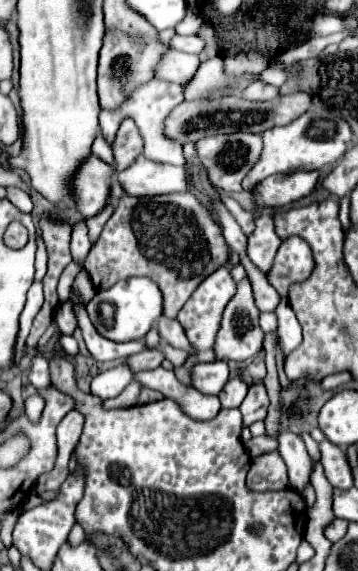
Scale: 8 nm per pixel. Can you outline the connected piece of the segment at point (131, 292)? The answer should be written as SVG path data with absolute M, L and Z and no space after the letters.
M130 278L124 280L110 290L98 292L88 304L88 314L92 324L96 326L98 334L114 340L114 342L128 342L128 340L140 340L146 336L146 332L152 328L152 324L162 314L162 294L158 286L148 278Z

